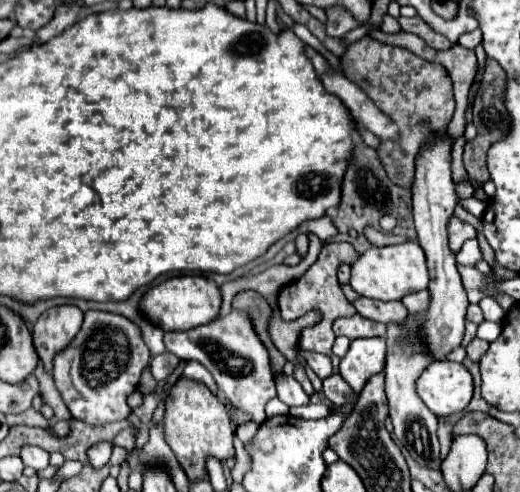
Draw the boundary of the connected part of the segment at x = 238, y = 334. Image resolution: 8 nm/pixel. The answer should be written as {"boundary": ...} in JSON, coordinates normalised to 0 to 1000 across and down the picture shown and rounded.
{"boundary":[[[444,630],[440,642],[410,650],[402,659],[367,667],[360,675],[317,675],[317,707],[348,732],[383,732],[413,768],[421,797],[460,825],[460,833],[475,833],[487,858],[502,862],[510,846],[510,821],[533,805],[525,760],[517,752],[517,720],[502,691],[494,687],[479,646],[471,634]]]}

